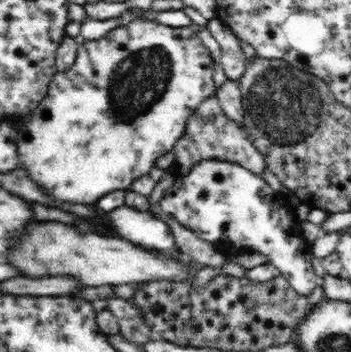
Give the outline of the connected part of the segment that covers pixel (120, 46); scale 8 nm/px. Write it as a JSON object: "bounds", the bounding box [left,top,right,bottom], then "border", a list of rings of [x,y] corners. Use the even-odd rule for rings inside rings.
{"bounds":[17,19,216,204],"border":[[[134,19],[127,26],[119,26],[107,37],[97,41],[85,41],[78,46],[77,55],[72,65],[63,71],[53,74],[49,82],[46,96],[39,102],[37,108],[28,114],[26,121],[17,130],[17,150],[20,155],[20,163],[29,178],[41,186],[41,190],[55,198],[57,202],[75,202],[75,204],[93,204],[97,198],[121,190],[125,192],[133,185],[134,179],[148,175],[155,166],[157,158],[172,150],[177,140],[185,134],[187,119],[199,108],[205,99],[213,97],[216,91],[213,81],[213,59],[210,51],[204,46],[197,34],[189,26],[173,28],[159,22],[149,22],[148,19]]]}

